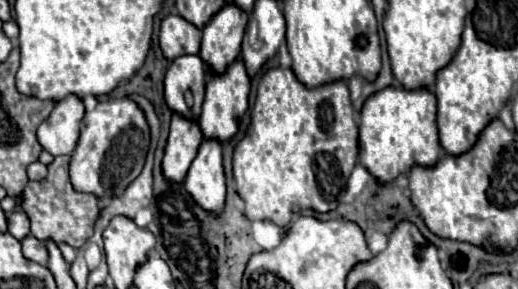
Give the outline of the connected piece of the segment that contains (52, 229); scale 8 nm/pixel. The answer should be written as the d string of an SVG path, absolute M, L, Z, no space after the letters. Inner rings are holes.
M56 156L54 162L48 166L48 176L42 182L30 182L24 190L26 214L34 214L32 230L38 238L52 238L58 244L66 242L72 248L80 248L94 232L94 222L100 214L96 202L98 198L92 194L80 194L72 188L70 180L66 180L68 172L68 156Z

